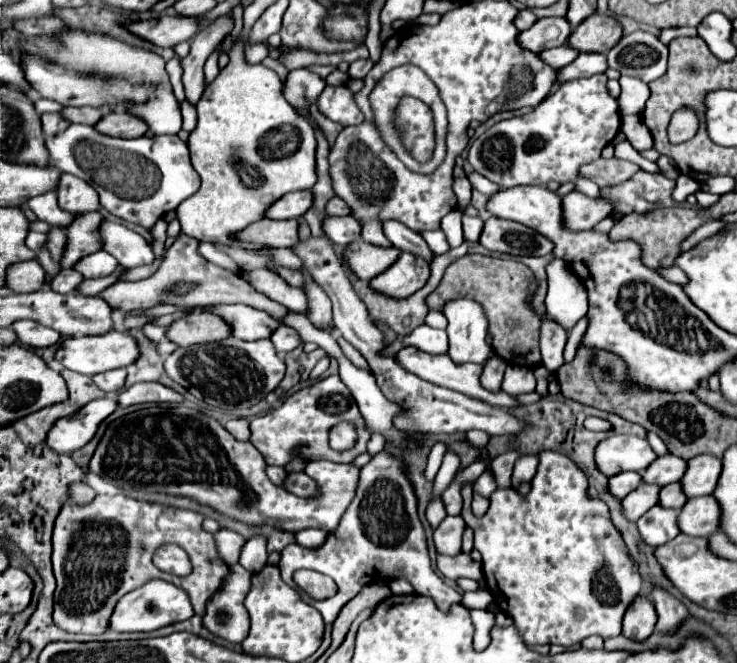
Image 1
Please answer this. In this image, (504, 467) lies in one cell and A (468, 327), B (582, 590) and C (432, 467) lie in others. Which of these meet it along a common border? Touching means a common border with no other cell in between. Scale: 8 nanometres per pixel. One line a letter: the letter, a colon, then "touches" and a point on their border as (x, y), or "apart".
A: apart
B: touches (504, 488)
C: apart

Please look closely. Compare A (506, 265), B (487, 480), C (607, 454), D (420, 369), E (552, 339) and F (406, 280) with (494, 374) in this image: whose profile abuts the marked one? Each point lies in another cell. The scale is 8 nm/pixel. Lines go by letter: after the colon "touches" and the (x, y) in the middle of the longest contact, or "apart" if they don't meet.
A: touches (501, 357)
B: apart
C: apart
D: touches (483, 386)
E: apart
F: apart

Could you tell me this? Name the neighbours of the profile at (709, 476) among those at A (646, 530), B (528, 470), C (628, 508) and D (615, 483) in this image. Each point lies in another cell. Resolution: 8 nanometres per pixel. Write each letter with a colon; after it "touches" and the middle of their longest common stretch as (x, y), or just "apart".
A: apart
B: apart
C: apart
D: apart

